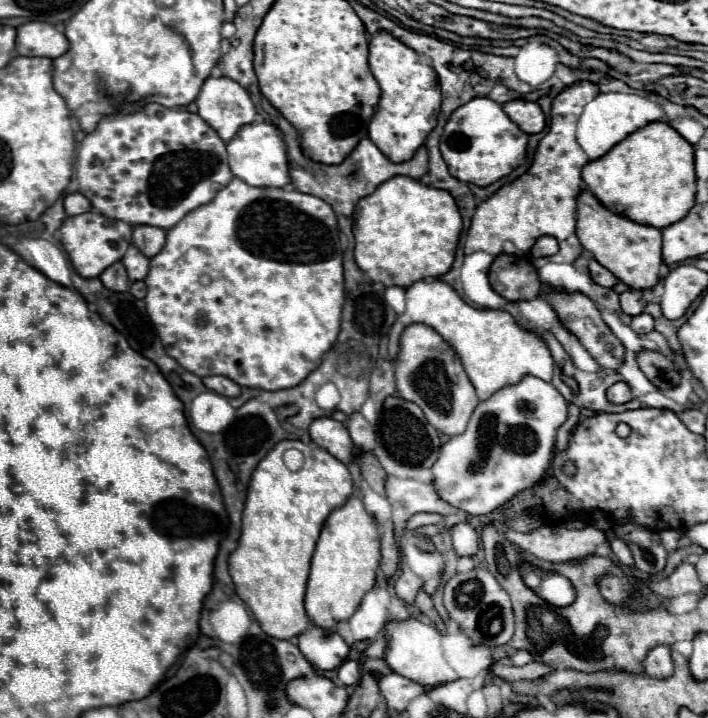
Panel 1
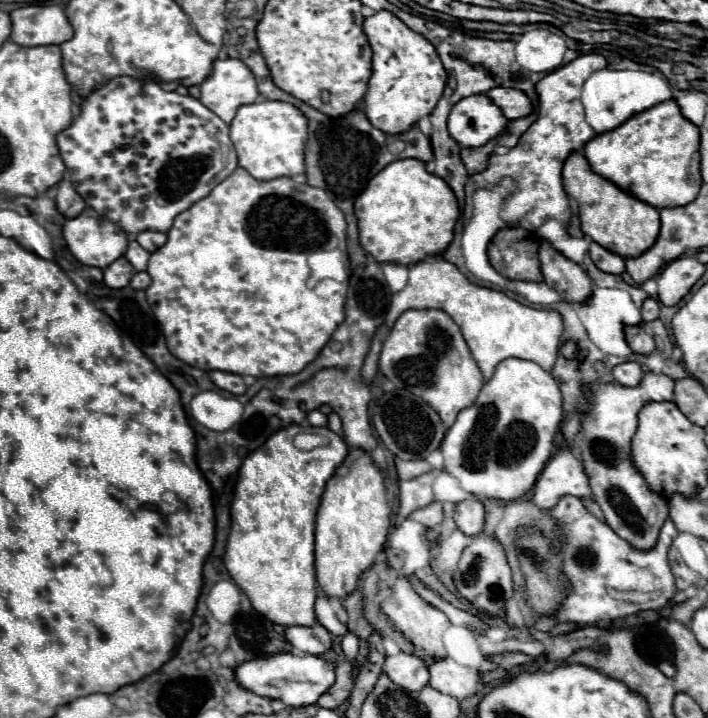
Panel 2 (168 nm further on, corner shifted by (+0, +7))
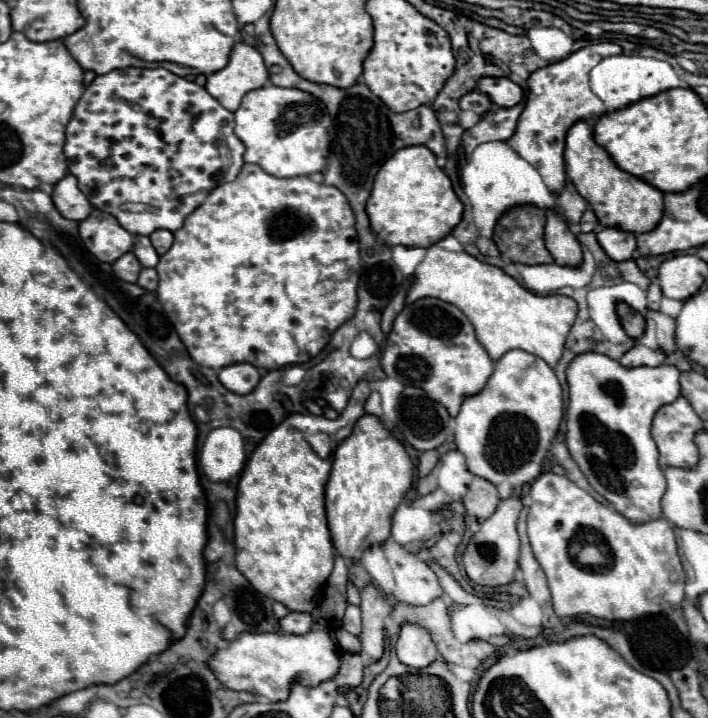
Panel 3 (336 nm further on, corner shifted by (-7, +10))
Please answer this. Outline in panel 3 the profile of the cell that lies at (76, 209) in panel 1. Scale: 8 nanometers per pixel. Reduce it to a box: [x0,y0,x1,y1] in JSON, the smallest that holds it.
[51,174,93,222]

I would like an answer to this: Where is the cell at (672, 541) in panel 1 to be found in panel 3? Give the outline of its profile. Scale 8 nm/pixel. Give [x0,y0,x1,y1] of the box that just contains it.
[527,472,685,620]

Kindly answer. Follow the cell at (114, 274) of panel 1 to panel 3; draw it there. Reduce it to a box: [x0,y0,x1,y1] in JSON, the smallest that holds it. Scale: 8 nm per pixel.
[113,252,141,282]

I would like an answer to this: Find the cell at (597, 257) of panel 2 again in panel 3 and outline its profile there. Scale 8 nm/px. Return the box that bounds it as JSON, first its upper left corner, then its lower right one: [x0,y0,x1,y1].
[599,228,635,262]

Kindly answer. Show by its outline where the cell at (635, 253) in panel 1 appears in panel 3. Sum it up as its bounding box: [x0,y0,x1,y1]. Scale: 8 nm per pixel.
[565,120,663,232]

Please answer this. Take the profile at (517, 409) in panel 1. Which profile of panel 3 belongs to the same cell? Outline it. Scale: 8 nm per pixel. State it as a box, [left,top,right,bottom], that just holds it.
[455,350,563,488]

